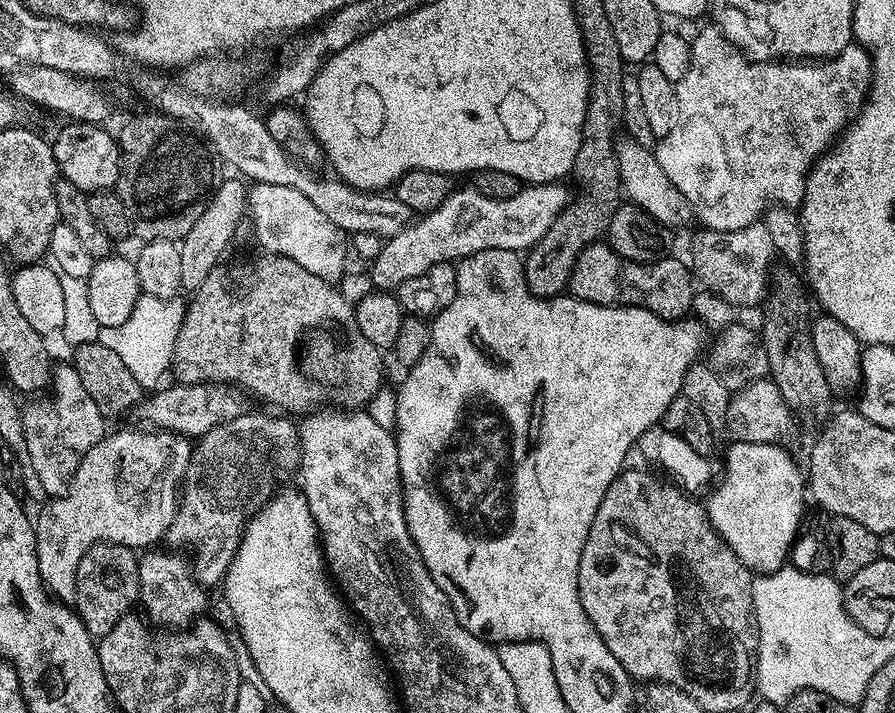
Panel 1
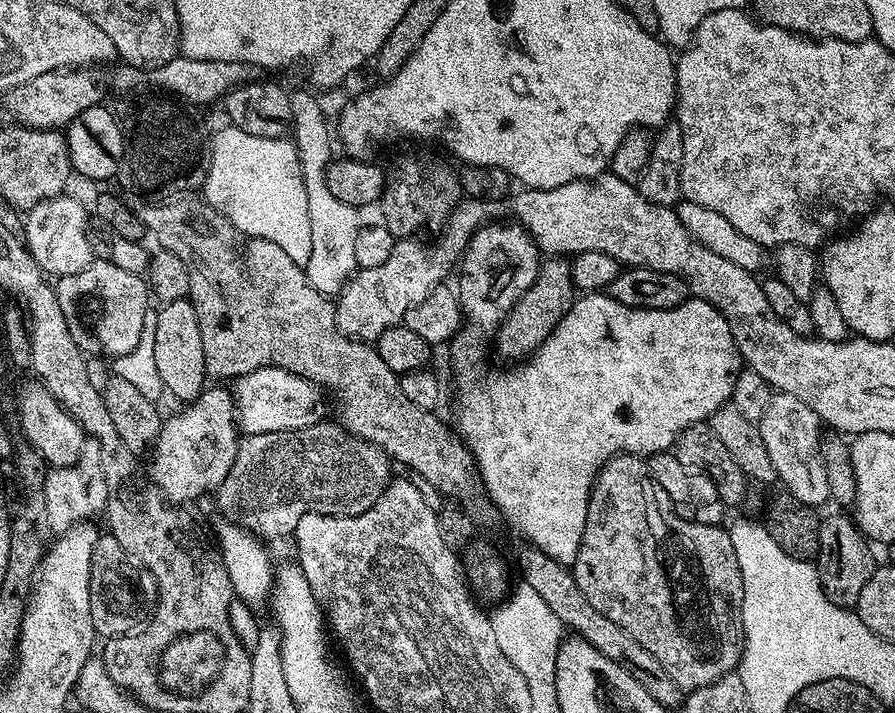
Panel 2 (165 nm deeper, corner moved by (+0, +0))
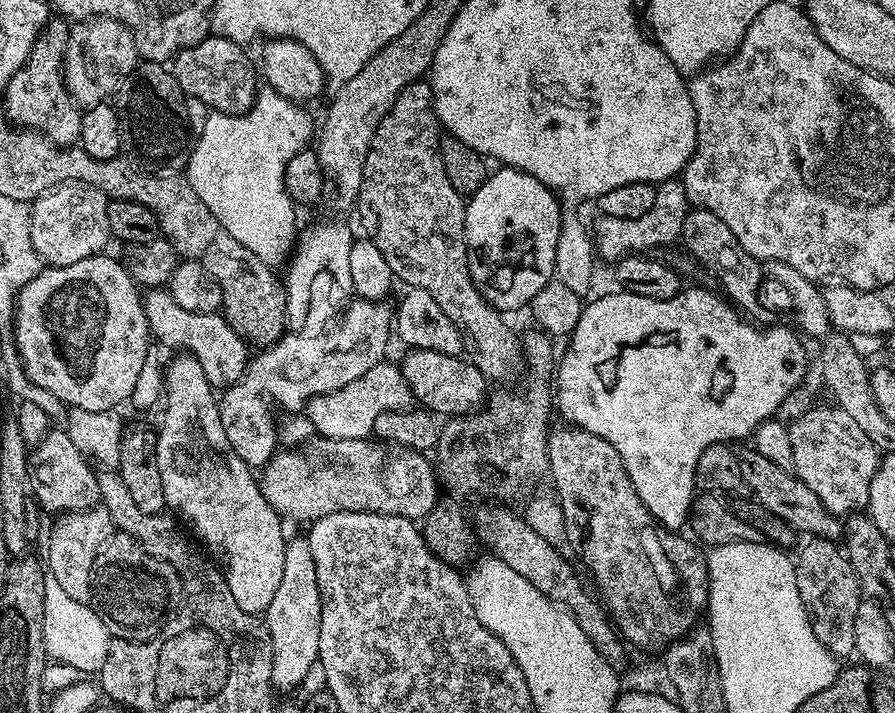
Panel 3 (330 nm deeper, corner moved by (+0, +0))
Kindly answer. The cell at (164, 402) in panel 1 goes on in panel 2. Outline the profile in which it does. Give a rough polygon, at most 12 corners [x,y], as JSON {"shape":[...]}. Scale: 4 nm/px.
{"shape":[[290,370],[235,377],[244,436],[302,430],[329,415],[326,393]]}

